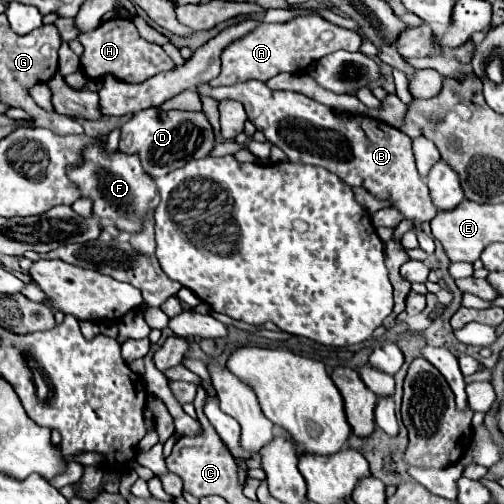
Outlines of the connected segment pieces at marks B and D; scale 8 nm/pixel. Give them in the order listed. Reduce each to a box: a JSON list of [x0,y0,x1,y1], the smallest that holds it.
[[199,82,437,254],[119,108,215,178]]

